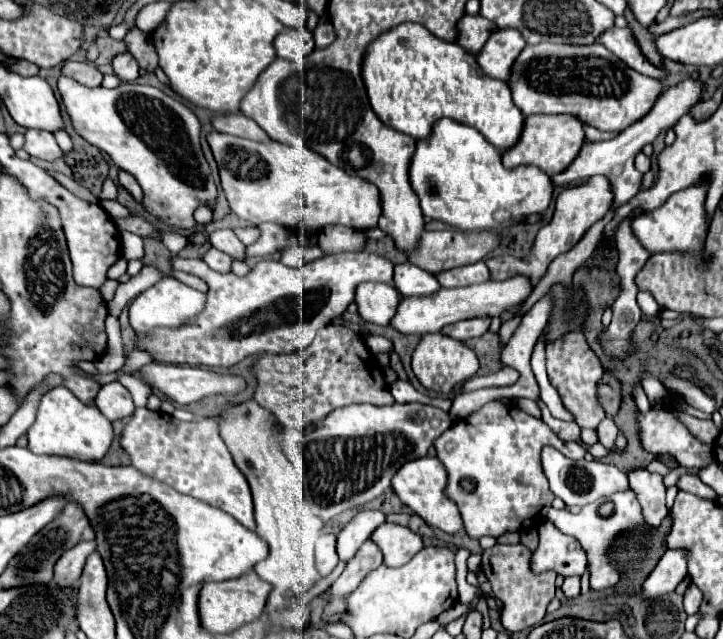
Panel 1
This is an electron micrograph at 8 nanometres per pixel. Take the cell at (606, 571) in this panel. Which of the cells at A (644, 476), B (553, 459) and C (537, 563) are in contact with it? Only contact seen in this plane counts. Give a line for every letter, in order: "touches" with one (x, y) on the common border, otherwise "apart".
A: touches (640, 507)
B: touches (604, 497)
C: touches (572, 536)

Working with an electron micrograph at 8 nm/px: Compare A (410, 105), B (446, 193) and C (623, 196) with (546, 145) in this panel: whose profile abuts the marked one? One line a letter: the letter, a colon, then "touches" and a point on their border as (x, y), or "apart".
A: touches (517, 138)
B: touches (522, 164)
C: touches (570, 163)

